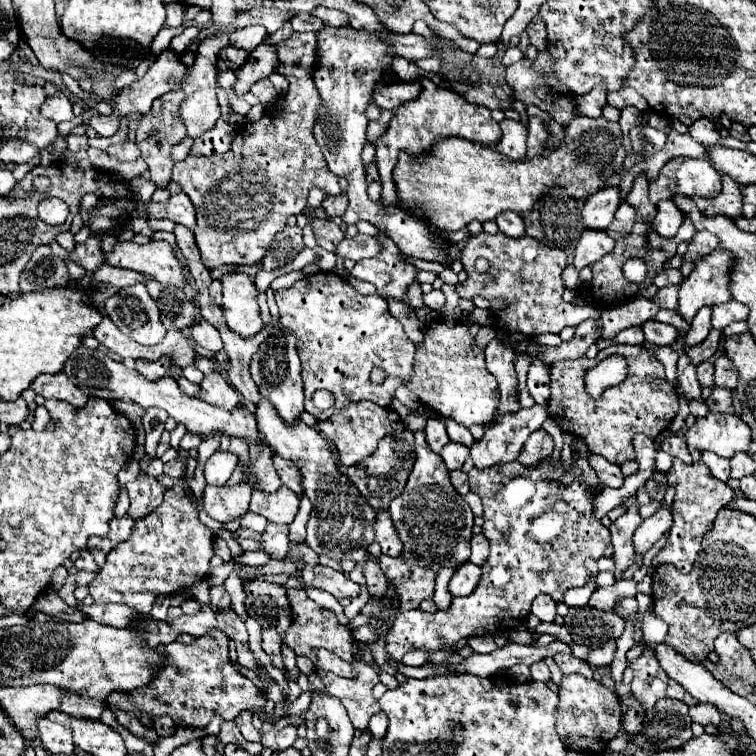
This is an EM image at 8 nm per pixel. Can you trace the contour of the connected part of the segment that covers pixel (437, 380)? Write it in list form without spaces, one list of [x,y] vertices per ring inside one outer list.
[[[442,321],[430,323],[424,329],[426,337],[420,345],[416,345],[414,355],[414,373],[406,383],[410,391],[414,391],[424,405],[446,419],[454,419],[464,427],[472,425],[490,425],[498,417],[500,389],[496,377],[486,369],[484,363],[484,347],[490,339],[497,336],[491,326],[483,326],[476,335],[476,345],[468,329],[456,325],[454,329],[446,327]]]

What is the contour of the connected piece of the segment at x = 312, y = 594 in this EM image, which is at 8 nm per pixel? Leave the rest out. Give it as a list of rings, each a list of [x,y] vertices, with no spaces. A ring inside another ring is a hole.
[[[302,581],[300,583],[302,588],[305,588],[305,591],[310,599],[318,603],[320,606],[330,609],[336,615],[340,623],[348,627],[348,619],[344,614],[344,608],[338,600],[336,600],[330,593],[322,589],[308,587],[307,585],[304,585]]]

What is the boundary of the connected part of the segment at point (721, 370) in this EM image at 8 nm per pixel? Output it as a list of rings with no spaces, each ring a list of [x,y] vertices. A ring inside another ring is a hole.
[[[720,355],[716,361],[714,361],[714,383],[716,387],[728,387],[728,389],[736,389],[736,383],[738,383],[738,371],[736,367],[732,365],[732,361],[726,357],[726,355]]]

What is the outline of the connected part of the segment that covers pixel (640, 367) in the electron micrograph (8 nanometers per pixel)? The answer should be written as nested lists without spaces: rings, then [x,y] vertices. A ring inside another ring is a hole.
[[[618,343],[602,349],[594,359],[580,357],[576,361],[552,363],[550,389],[550,417],[560,425],[560,429],[586,439],[592,453],[602,455],[616,465],[622,465],[624,461],[632,461],[636,457],[632,445],[632,437],[636,433],[644,433],[650,439],[656,439],[664,429],[670,427],[672,419],[678,413],[678,393],[662,377],[662,363],[658,361],[656,353],[644,345]],[[614,353],[622,353],[628,359],[628,377],[624,383],[608,387],[600,399],[592,399],[586,393],[584,375],[590,367],[598,365],[602,359]]]

